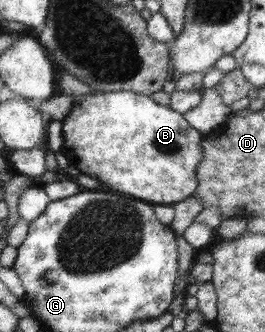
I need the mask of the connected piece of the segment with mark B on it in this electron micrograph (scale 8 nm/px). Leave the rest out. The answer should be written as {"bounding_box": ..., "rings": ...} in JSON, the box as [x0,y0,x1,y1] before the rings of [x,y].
{"bounding_box":[60,90,202,205],"rings":[[[129,90],[90,93],[76,97],[69,113],[61,120],[62,146],[60,152],[70,167],[98,182],[110,184],[110,188],[142,202],[153,205],[173,205],[189,198],[195,192],[195,170],[201,157],[202,135],[195,127],[188,126],[179,112],[168,106],[160,106],[148,95],[134,94]]]}

